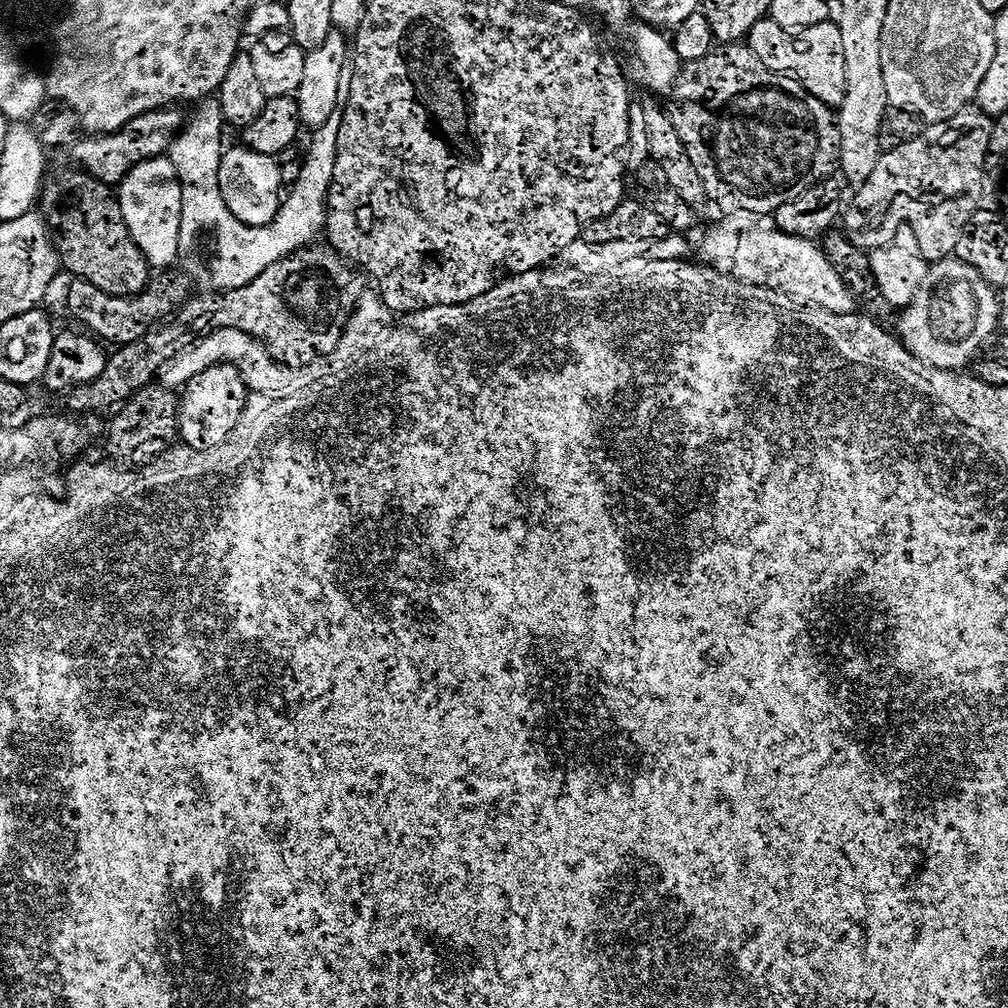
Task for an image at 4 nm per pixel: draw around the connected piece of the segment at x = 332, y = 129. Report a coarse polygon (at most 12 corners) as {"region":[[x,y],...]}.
{"region":[[208,98],[172,142],[181,253],[212,228],[205,289],[250,286],[328,222],[341,112],[315,129],[276,221],[226,206],[226,125]]}

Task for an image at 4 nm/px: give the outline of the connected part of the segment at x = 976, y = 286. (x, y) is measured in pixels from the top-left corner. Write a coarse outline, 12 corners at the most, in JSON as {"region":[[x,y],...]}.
{"region":[[960,259],[929,267],[898,339],[932,368],[967,369],[1000,298]]}

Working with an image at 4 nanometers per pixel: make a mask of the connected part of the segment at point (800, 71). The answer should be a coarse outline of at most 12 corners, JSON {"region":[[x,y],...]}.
{"region":[[765,18],[746,43],[800,84],[846,80],[839,23],[800,35]]}

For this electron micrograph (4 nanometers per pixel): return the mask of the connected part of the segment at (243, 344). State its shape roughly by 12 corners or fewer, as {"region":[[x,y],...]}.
{"region":[[237,328],[197,337],[164,364],[168,388],[224,363],[249,391],[285,396],[293,369]]}

